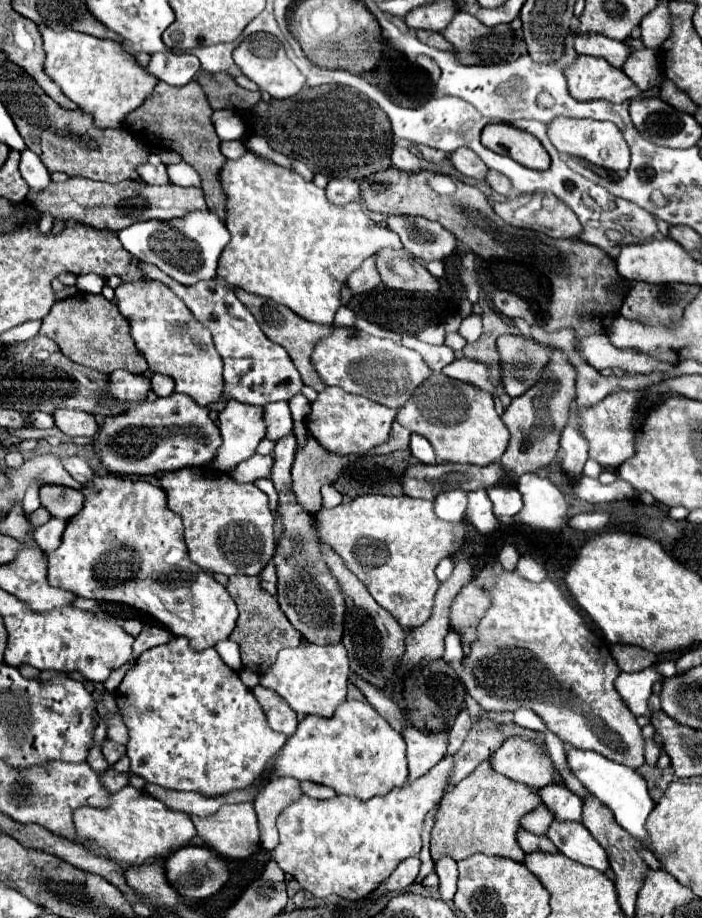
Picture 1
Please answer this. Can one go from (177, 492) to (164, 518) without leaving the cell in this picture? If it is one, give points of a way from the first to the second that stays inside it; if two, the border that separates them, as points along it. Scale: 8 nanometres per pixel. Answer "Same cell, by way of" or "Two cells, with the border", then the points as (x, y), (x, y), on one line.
Two cells, with the border (161, 487), (166, 493), (168, 508), (182, 519), (184, 525), (183, 535), (190, 560), (193, 560), (194, 564), (200, 566), (202, 570), (214, 574)

